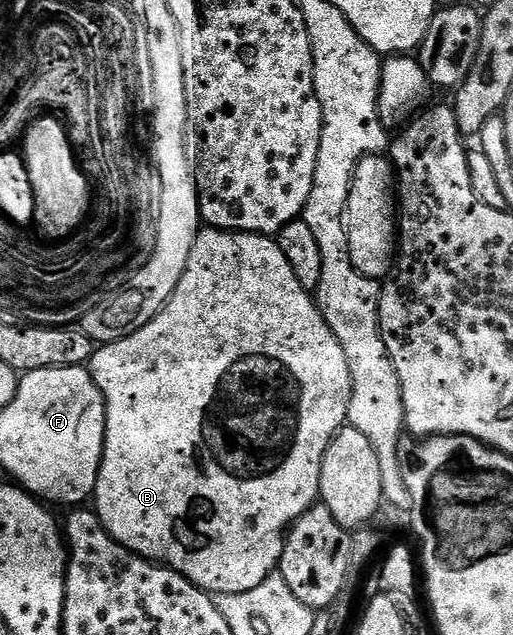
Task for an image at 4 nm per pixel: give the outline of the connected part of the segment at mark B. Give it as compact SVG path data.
M200 228L193 251L189 251L187 269L167 300L167 306L152 321L145 323L141 331L133 331L133 335L120 341L99 345L91 356L89 368L107 405L107 430L93 494L93 509L109 535L139 557L177 571L212 595L253 591L253 587L272 576L291 526L320 500L321 463L335 434L348 424L347 408L351 402L351 372L345 351L341 343L337 343L337 335L329 331L329 323L325 323L316 298L297 283L297 275L293 275L293 267L289 267L289 259L285 259L278 240L261 233Z

